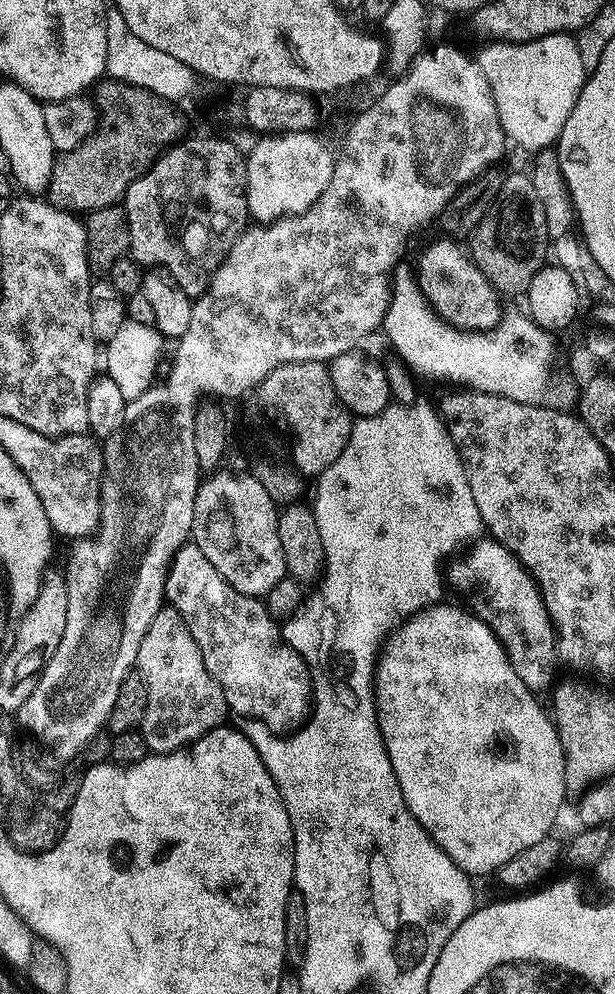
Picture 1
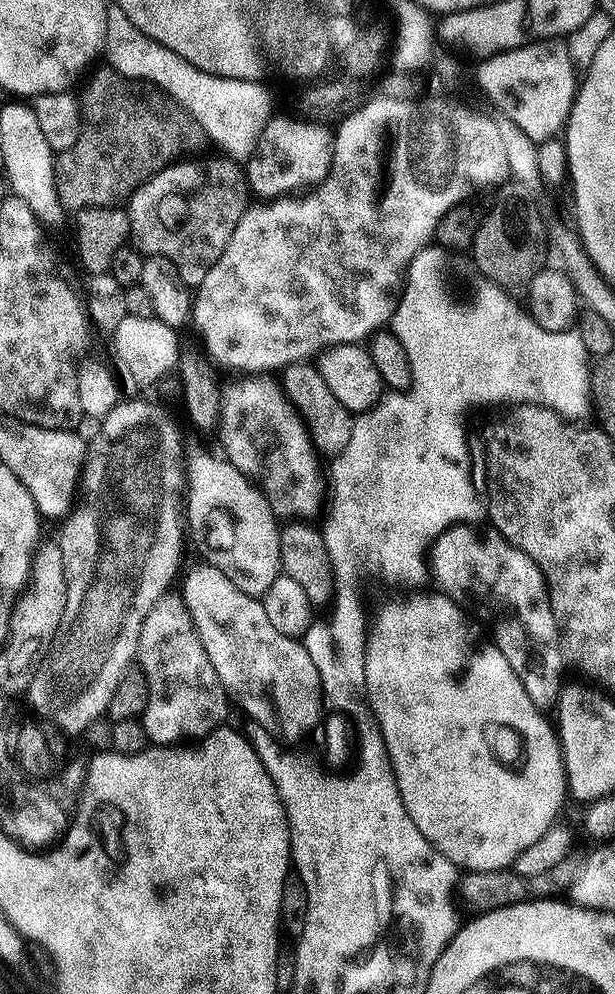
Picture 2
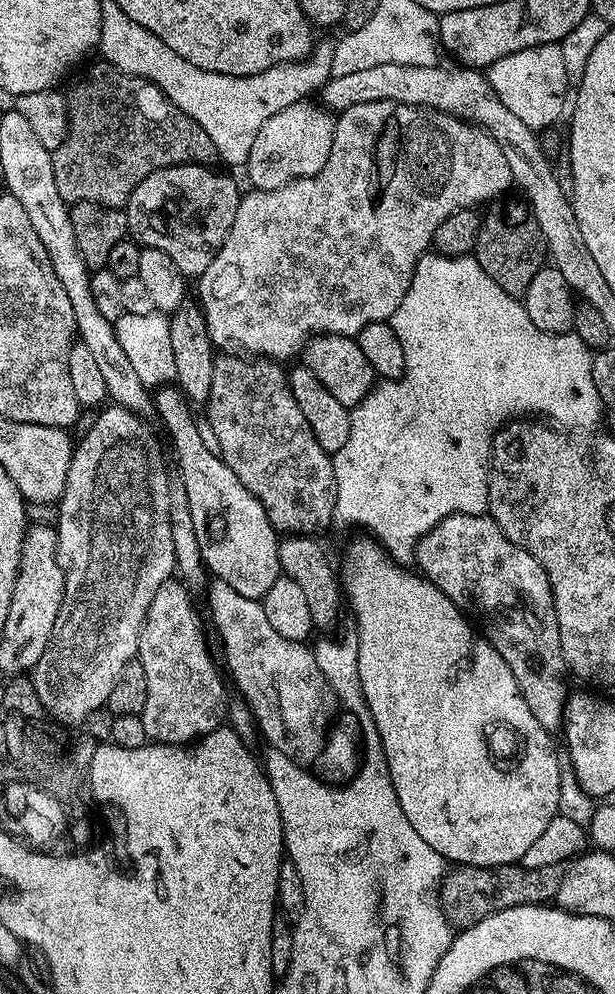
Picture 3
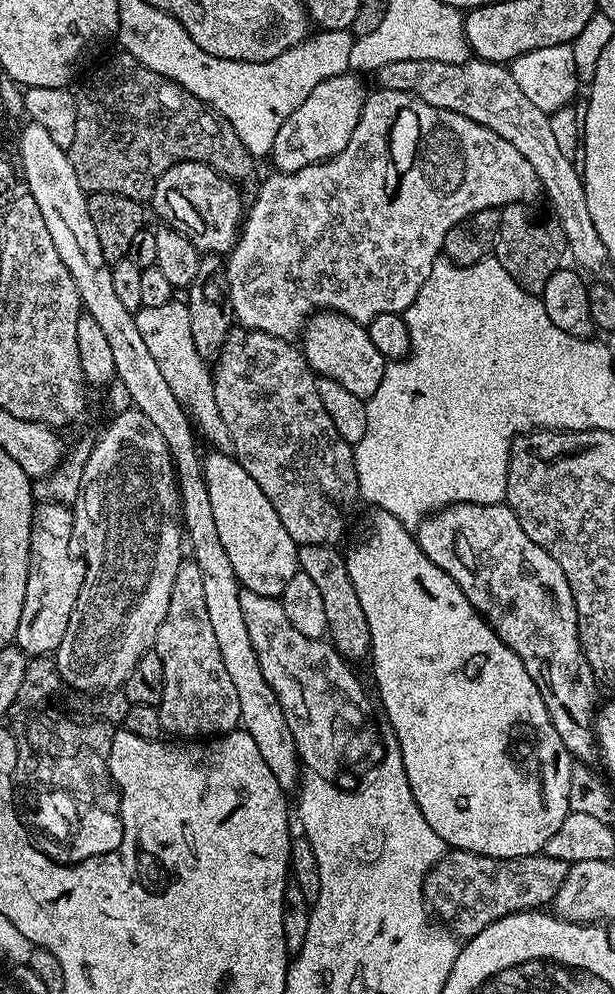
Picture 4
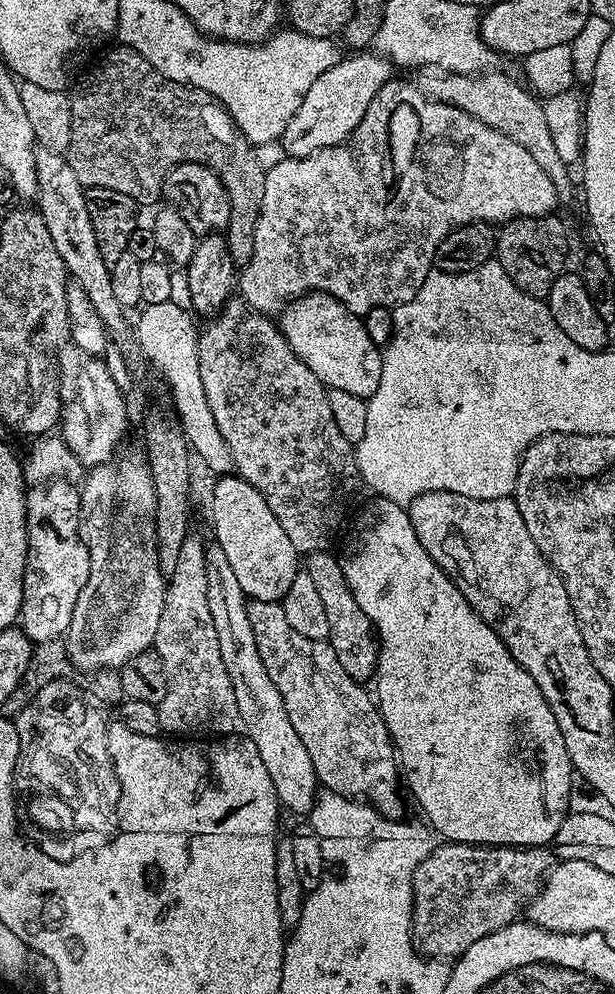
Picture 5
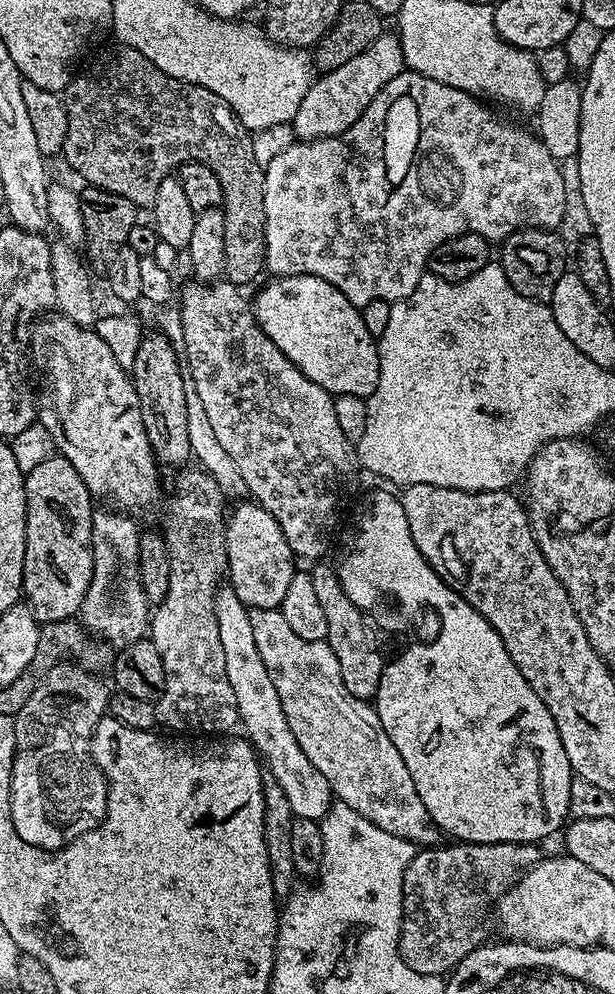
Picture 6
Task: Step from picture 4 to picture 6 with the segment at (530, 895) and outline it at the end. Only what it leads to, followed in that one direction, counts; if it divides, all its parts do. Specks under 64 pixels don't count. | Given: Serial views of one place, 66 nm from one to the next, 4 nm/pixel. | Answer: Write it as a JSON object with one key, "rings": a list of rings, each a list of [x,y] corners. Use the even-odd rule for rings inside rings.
{"rings":[[[446,844],[417,851],[406,866],[402,882],[404,917],[400,919],[400,957],[412,967],[419,968],[422,974],[439,977],[451,973],[462,957],[480,947],[485,939],[484,911],[488,907],[489,911],[510,885],[542,859],[542,852],[536,844]]]}

